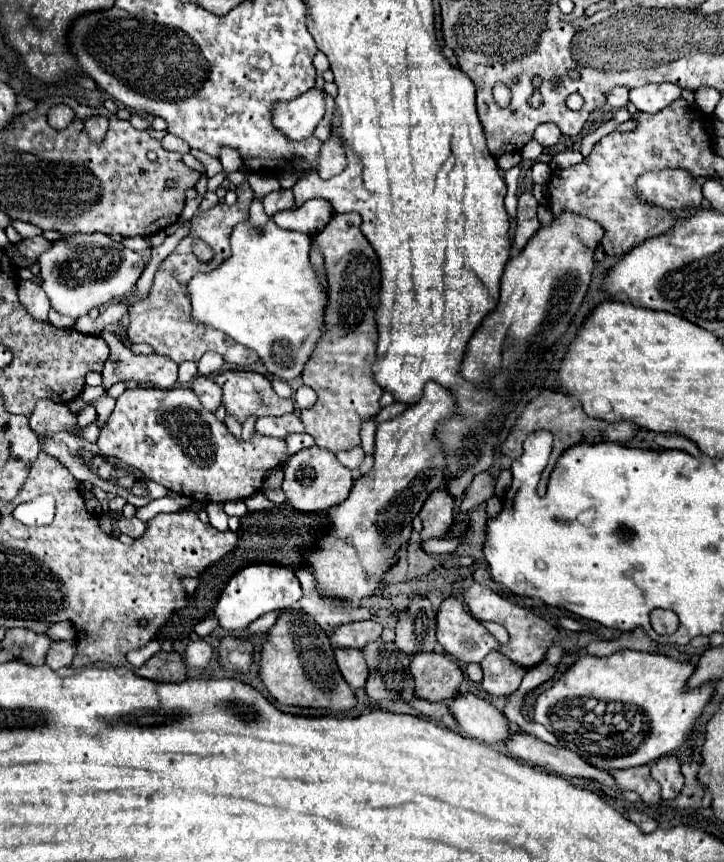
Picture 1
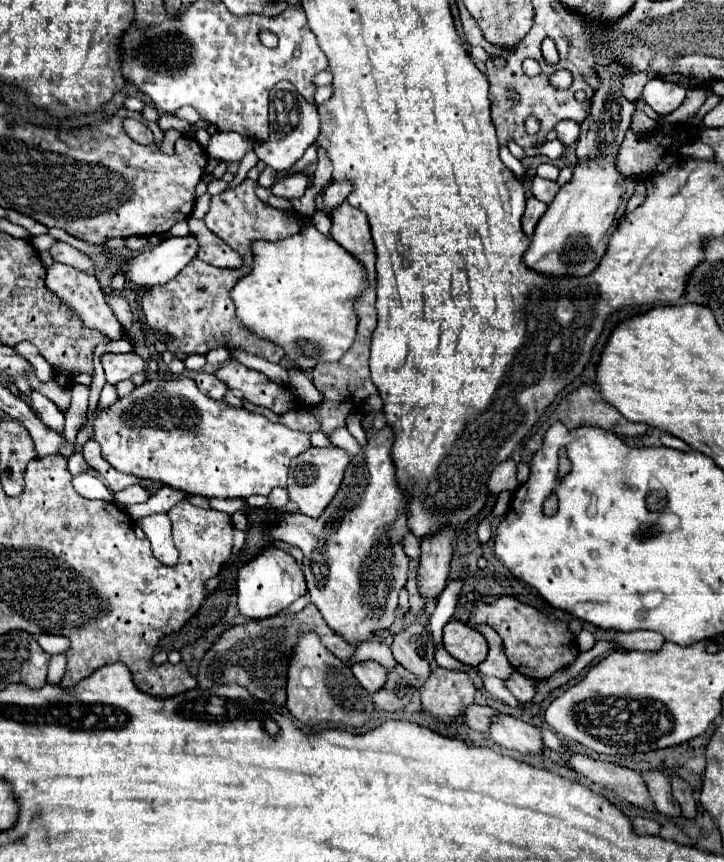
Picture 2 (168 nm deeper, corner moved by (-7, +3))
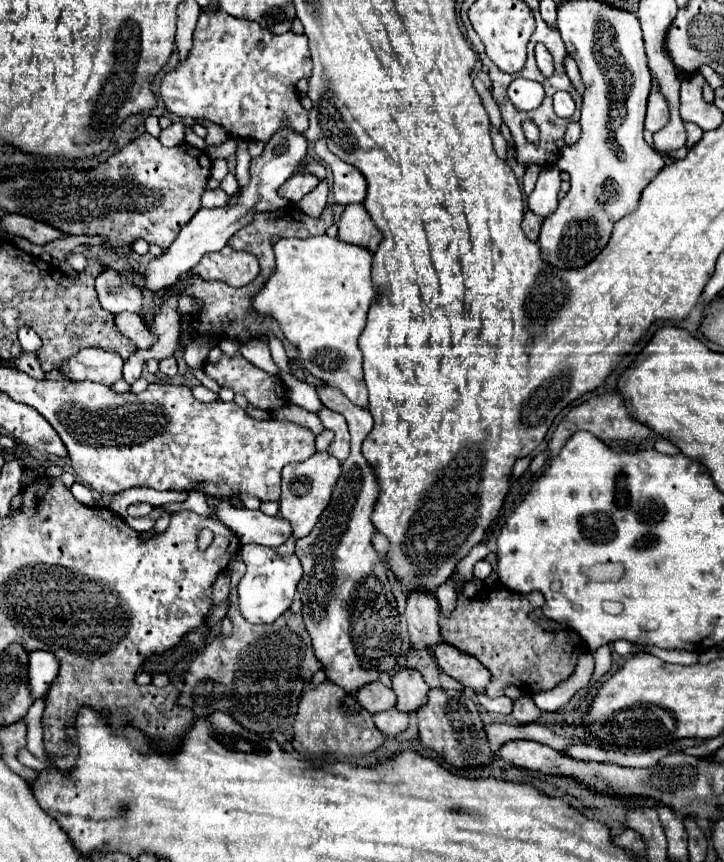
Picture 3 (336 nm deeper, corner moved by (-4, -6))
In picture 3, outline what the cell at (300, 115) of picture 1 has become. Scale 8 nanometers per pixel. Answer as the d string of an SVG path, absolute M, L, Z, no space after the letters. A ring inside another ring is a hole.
M288 128L278 130L266 142L262 156L250 162L250 182L238 190L236 202L224 208L200 208L194 214L194 218L180 230L178 238L172 242L168 252L150 260L146 268L146 288L152 292L158 292L168 288L170 284L176 284L178 276L188 272L192 266L196 266L204 254L222 250L228 244L228 240L234 236L234 232L238 232L244 224L252 222L254 214L268 212L268 210L274 212L288 206L290 202L278 196L278 188L292 176L292 172L298 170L302 158L306 156L306 144L308 144L306 138L294 130L288 130Z

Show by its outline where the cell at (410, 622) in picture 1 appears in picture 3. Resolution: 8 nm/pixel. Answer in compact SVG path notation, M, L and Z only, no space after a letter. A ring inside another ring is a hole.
M398 668L392 674L392 690L398 696L398 710L400 712L416 712L428 702L428 684L424 682L422 674L412 668Z

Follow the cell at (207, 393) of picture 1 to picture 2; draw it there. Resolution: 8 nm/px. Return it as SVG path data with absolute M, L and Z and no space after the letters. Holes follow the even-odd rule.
M197 373L195 377L195 383L197 387L209 395L211 399L223 399L225 397L225 391L227 391L227 385L223 381L219 381L215 375L207 375L207 373Z

